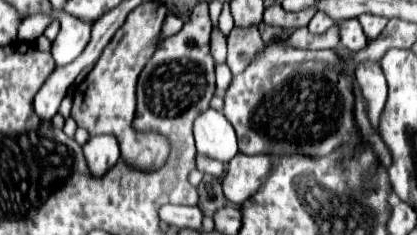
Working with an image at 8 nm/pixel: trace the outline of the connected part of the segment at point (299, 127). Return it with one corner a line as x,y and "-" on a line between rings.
272,37
270,43
254,57
254,61
232,77
224,95
224,117
232,123
238,135
238,149
248,155
314,155
324,157
338,145
354,147
358,133
354,131
354,91
352,77
346,73
340,57
334,51
306,51
284,43
282,37

